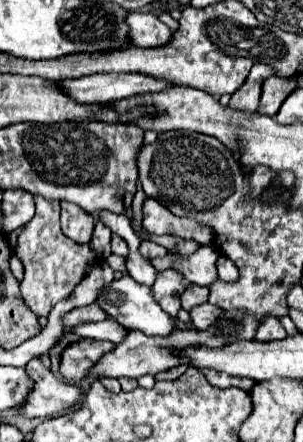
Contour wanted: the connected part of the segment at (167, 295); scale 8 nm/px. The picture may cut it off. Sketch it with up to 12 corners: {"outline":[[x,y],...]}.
{"outline":[[174,269],[150,287],[154,301],[176,317],[186,283]]}

